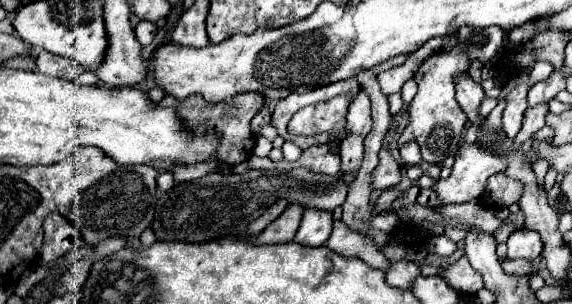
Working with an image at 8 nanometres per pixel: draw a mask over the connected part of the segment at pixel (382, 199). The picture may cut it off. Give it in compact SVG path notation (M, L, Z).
M390 188L390 190L384 190L384 192L376 198L372 212L374 212L374 214L378 214L378 212L386 212L386 210L390 210L392 202L394 202L400 194L402 194L402 190L400 190L400 188Z

